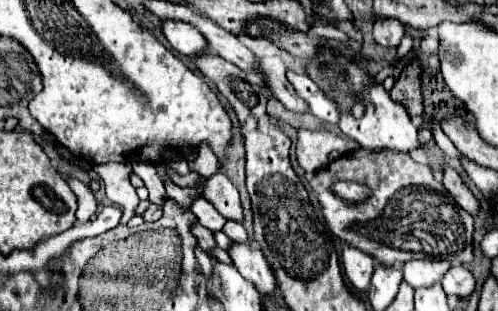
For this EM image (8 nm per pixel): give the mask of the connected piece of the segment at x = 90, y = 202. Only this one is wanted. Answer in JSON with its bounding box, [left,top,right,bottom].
[68,178,98,222]

